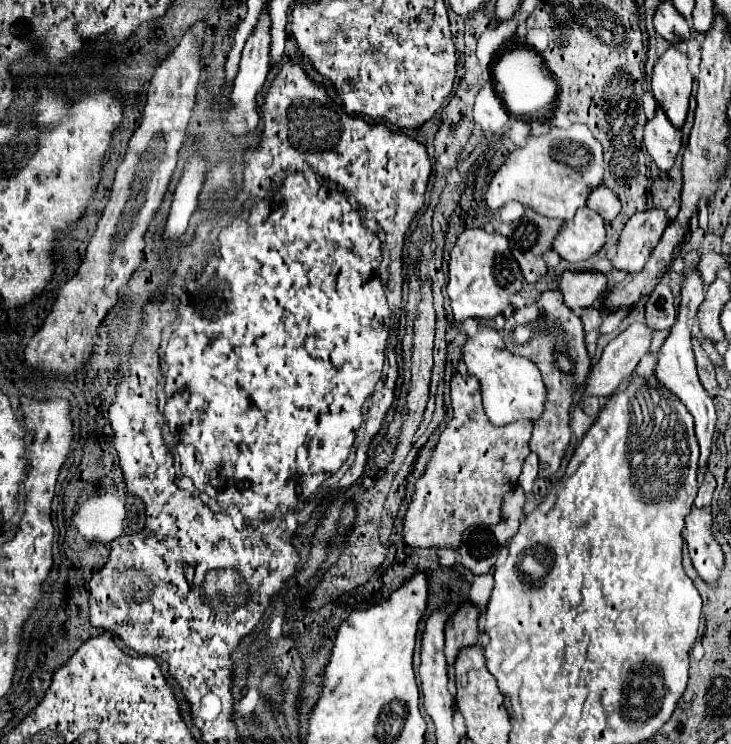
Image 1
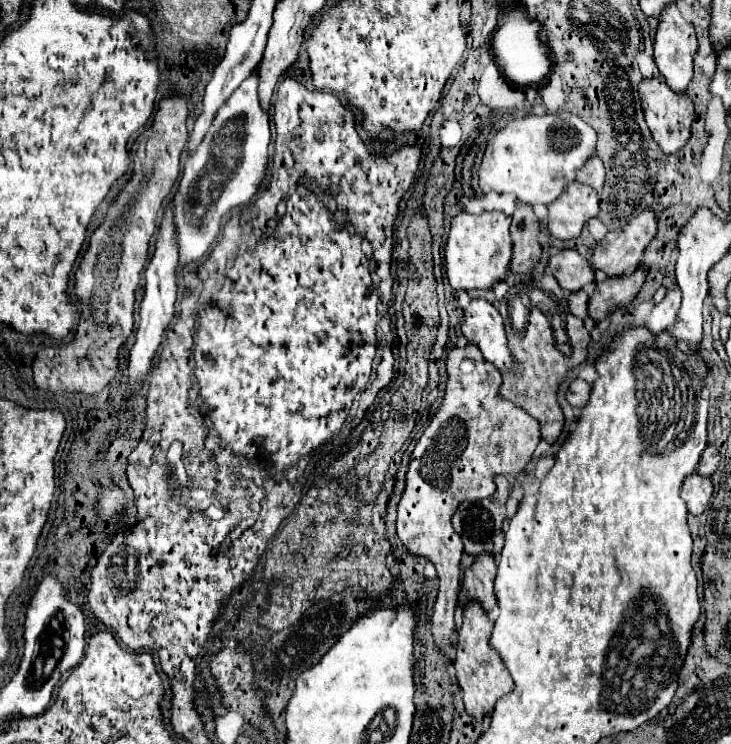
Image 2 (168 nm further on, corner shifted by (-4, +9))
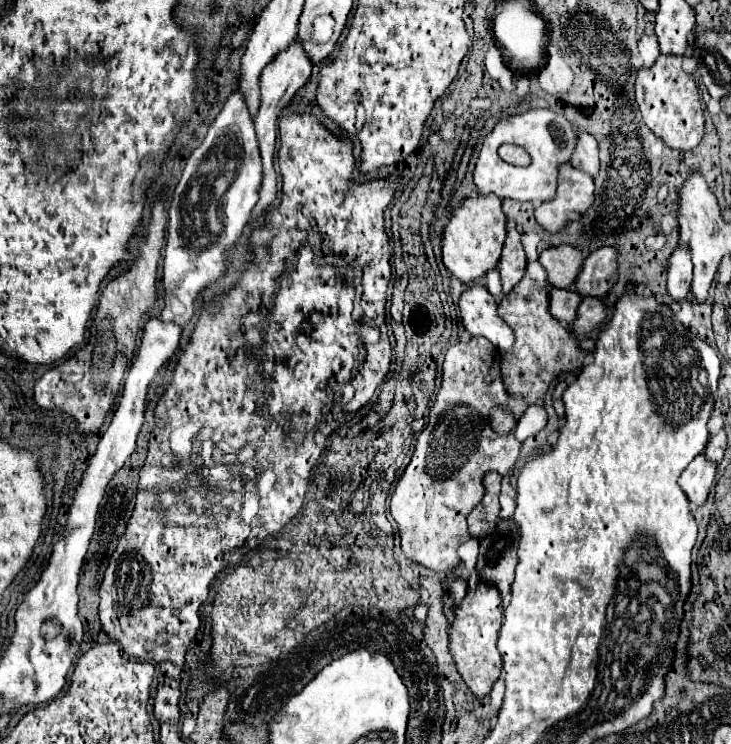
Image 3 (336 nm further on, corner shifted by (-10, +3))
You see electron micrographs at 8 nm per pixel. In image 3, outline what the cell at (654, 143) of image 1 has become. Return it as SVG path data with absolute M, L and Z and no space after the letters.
M660 53L652 67L642 67L636 77L636 103L646 127L678 151L696 149L704 135L700 93L692 75L684 73L680 55Z

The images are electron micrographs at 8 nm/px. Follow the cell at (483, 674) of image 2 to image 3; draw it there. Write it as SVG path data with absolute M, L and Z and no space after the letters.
M478 581L476 587L468 589L464 599L456 605L454 619L448 627L450 655L456 661L458 673L462 675L464 683L472 689L472 693L480 699L490 693L494 681L500 677L502 659L500 659L496 641L502 625L502 611L504 611L504 605L502 605L500 591L490 583Z

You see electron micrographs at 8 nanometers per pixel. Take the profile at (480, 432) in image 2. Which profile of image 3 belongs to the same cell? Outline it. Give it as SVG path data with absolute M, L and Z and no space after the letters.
M472 337L468 343L456 343L448 347L444 353L444 365L442 365L442 383L440 391L434 399L434 405L428 413L428 423L422 429L420 437L416 439L414 455L410 463L406 465L404 473L396 481L396 489L390 499L390 513L394 521L398 523L398 529L402 533L402 551L408 559L438 571L448 573L450 569L458 567L458 547L470 539L466 517L468 513L480 503L484 495L482 487L482 475L488 471L498 471L500 475L506 475L518 461L520 453L520 441L514 437L514 433L498 435L490 427L490 409L502 407L508 409L516 419L524 415L528 409L526 401L522 397L508 395L504 389L504 381L500 375L500 353L498 349L486 339L486 337Z

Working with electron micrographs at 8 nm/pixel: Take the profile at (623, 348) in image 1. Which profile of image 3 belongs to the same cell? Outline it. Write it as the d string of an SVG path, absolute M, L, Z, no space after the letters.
M678 241L676 249L670 255L670 269L668 269L668 291L674 301L684 303L686 293L692 281L692 261L688 245Z

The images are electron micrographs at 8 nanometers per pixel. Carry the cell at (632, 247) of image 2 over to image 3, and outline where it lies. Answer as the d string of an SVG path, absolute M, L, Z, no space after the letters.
M602 247L584 259L582 269L576 277L576 291L582 297L604 297L608 293L618 277L616 255L618 253L614 253L612 247Z

